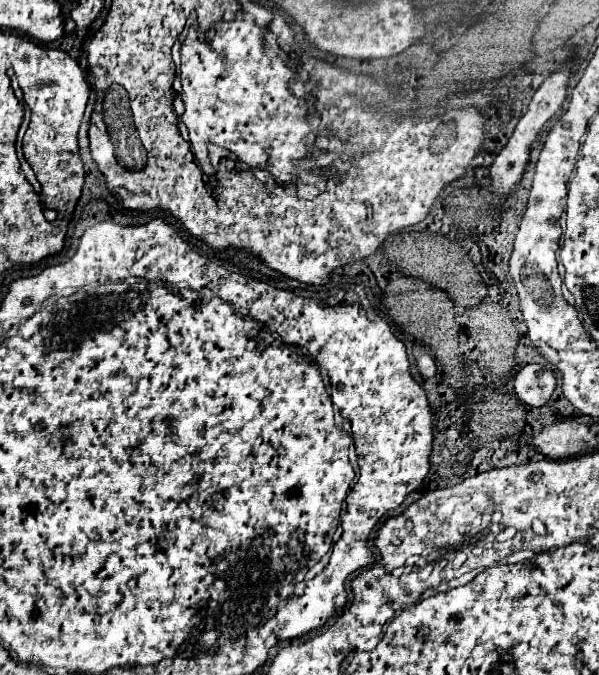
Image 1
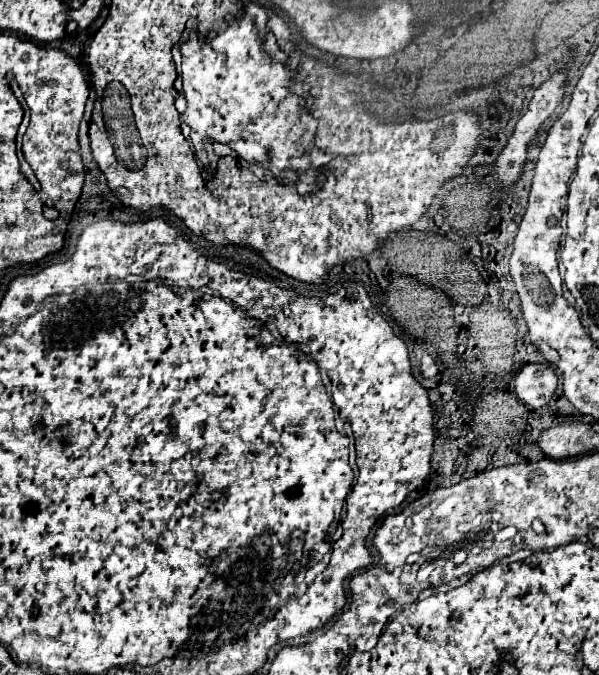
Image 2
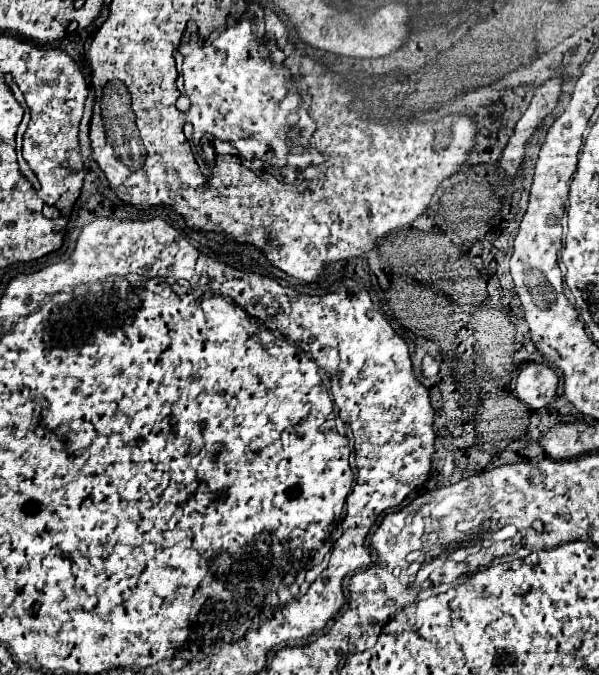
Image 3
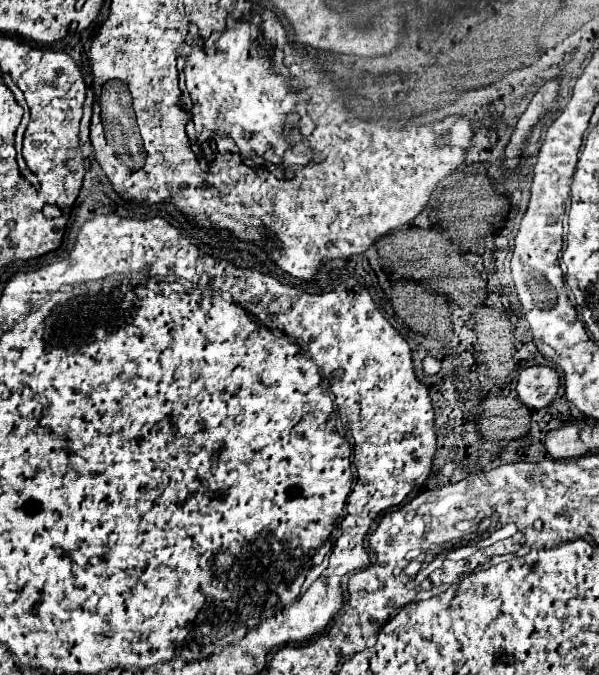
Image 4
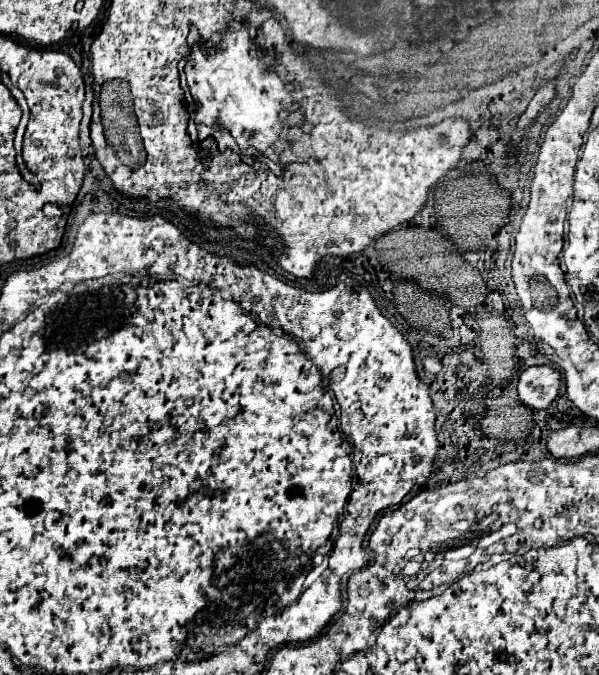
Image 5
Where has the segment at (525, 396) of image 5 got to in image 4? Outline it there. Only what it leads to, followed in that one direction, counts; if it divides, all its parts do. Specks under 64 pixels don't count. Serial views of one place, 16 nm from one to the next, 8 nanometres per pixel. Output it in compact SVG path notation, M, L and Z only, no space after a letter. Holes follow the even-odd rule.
M534 364L520 372L516 392L526 406L538 410L552 402L552 398L556 396L558 384L560 384L560 376L556 374L554 368L544 364Z

